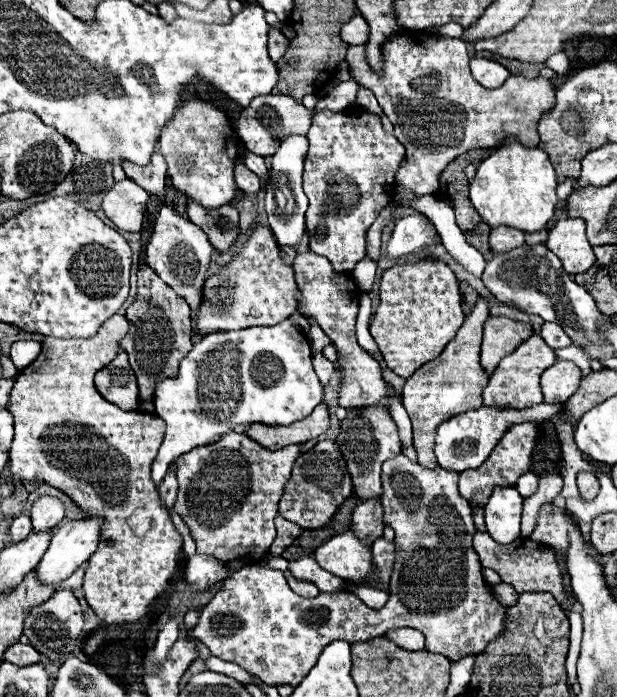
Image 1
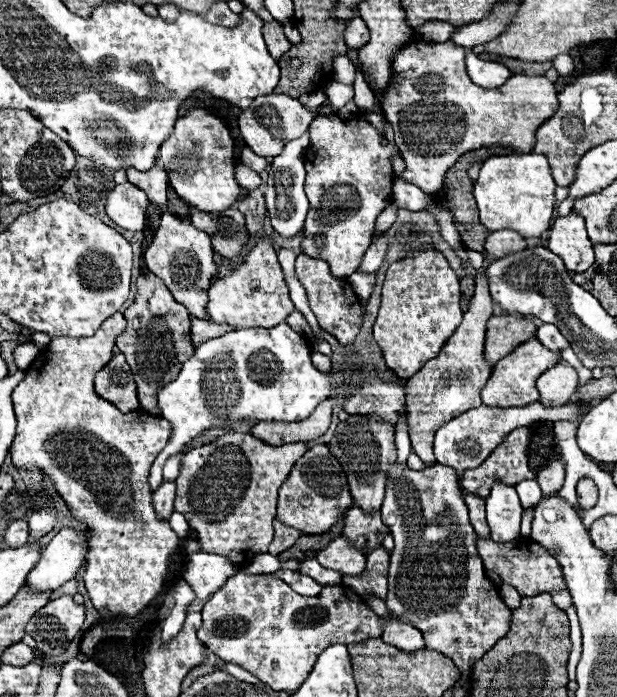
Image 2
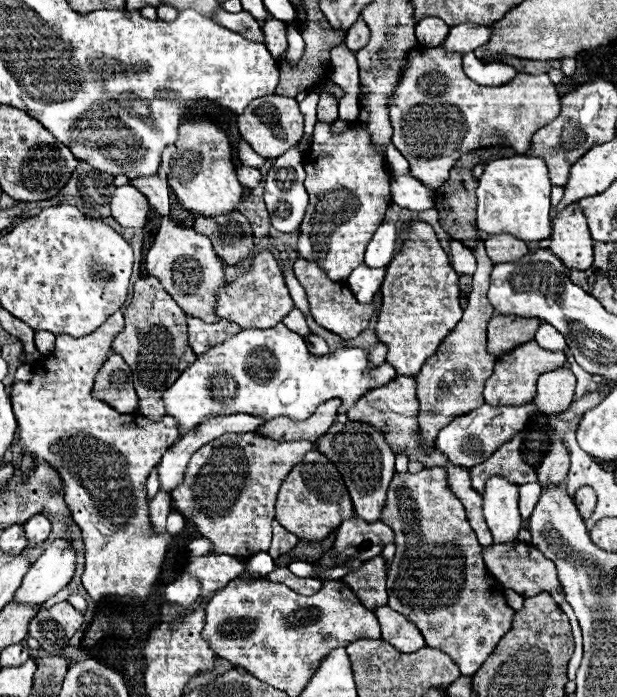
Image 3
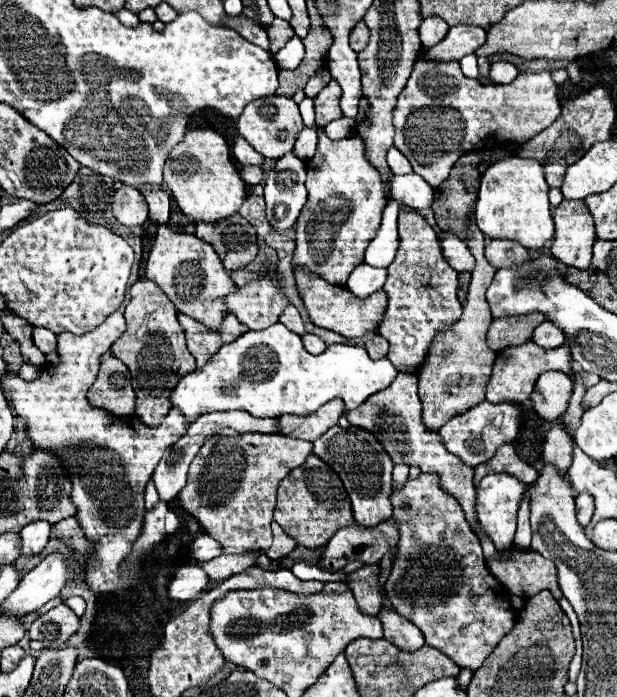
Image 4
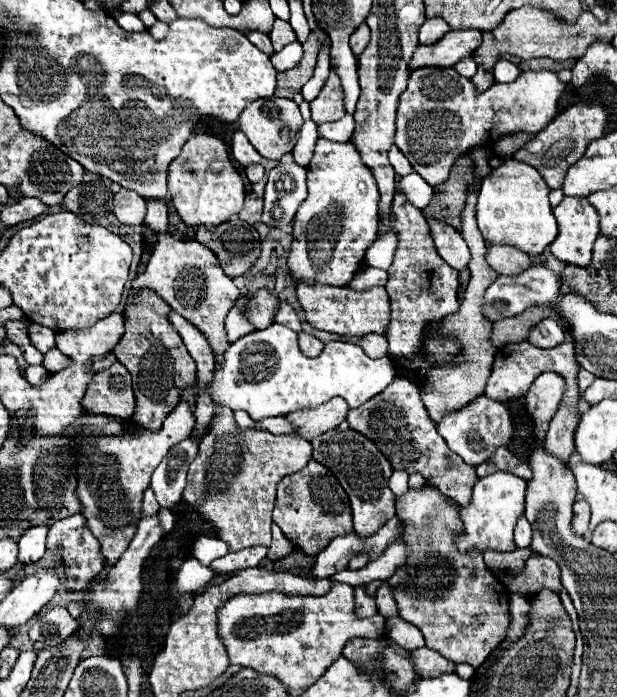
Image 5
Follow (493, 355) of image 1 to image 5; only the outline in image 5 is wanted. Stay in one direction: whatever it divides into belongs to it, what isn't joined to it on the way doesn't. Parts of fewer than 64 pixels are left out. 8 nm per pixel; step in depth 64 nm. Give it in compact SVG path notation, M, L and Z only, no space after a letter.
M532 306L532 308L528 308L528 312L522 312L514 318L504 318L492 326L492 336L490 336L492 344L500 348L510 342L514 342L514 344L524 342L530 328L550 316L552 316L552 310L548 306Z

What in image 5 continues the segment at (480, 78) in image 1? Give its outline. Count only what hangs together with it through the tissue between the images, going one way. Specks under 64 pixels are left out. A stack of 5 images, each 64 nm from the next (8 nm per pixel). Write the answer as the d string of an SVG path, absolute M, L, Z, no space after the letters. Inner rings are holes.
M472 56L462 58L460 62L456 62L456 64L454 64L454 68L456 68L456 72L458 72L460 76L464 76L464 78L472 78L472 76L474 76L474 72L476 72L476 64L474 64ZM500 60L496 66L494 66L494 78L496 82L512 82L520 76L520 68L508 60Z

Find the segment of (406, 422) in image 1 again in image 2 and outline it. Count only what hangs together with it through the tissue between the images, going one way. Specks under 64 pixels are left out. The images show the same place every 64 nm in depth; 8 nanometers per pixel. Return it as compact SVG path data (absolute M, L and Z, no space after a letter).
M404 422L398 424L398 432L396 432L396 448L398 448L398 464L404 464L406 458L410 456L412 452L412 446L410 446L410 438L408 438L408 426Z

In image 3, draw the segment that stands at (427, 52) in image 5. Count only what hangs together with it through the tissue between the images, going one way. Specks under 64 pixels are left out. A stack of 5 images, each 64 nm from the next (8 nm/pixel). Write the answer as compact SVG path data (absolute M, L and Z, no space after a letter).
M458 24L450 28L448 38L442 42L442 48L448 48L450 54L468 54L474 52L480 44L488 42L492 34L490 26L476 26L476 24Z

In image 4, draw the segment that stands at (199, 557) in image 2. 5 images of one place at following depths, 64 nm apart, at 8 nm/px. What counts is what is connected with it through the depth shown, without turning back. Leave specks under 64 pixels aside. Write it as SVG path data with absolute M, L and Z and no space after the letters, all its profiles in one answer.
M244 552L244 554L236 554L236 556L228 556L222 554L218 558L212 558L210 562L198 562L210 576L210 582L222 582L224 578L236 574L236 572L244 572L250 566L256 566L256 558L258 552Z

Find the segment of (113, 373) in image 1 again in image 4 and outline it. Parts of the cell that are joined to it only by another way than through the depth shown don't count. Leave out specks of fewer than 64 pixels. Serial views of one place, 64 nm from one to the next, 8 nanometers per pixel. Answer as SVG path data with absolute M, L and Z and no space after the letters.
M106 358L100 366L96 382L88 390L88 400L92 406L114 416L134 414L136 398L130 382L130 370L118 358Z

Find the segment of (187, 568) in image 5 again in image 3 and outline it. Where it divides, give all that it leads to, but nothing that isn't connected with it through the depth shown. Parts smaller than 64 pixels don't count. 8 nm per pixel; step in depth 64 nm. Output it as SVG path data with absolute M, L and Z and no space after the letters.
M182 572L172 584L168 584L166 588L166 598L180 604L180 606L190 606L192 602L196 602L200 594L200 580L188 572Z

